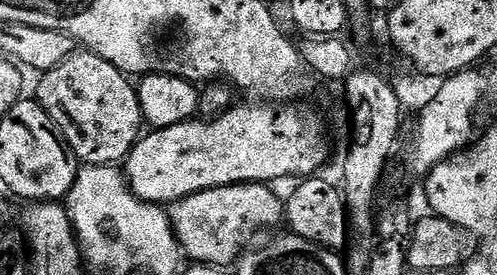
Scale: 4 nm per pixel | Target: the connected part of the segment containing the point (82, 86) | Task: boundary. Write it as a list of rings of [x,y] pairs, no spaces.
[[[75,50],[56,68],[42,73],[38,80],[39,96],[37,95],[37,102],[43,107],[43,113],[47,116],[51,127],[55,129],[64,145],[69,149],[70,155],[80,165],[105,164],[115,166],[126,161],[127,155],[135,147],[136,140],[140,139],[141,117],[136,89],[124,73],[118,72],[113,65],[105,62],[105,58],[101,58],[95,52]]]

